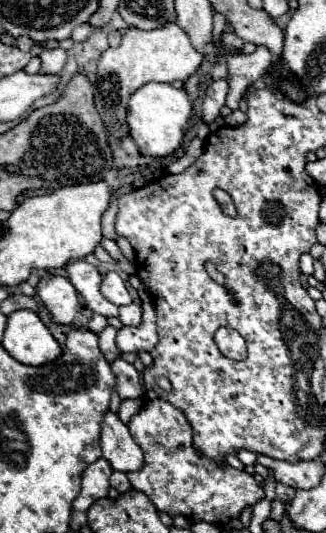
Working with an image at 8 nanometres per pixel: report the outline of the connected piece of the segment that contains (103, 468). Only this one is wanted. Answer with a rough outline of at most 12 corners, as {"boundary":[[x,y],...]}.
{"boundary":[[109,461],[87,465],[73,509],[87,511],[107,497]]}

